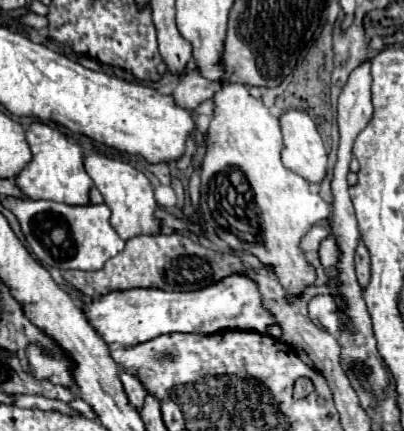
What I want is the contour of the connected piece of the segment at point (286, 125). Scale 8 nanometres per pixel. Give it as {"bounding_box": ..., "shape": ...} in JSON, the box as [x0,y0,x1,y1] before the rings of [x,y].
{"bounding_box":[281,110,327,184],"shape":[[[287,110],[281,116],[281,132],[283,132],[283,164],[301,178],[305,178],[307,182],[321,184],[321,180],[327,174],[327,150],[323,146],[315,122],[309,122],[305,112]]]}

